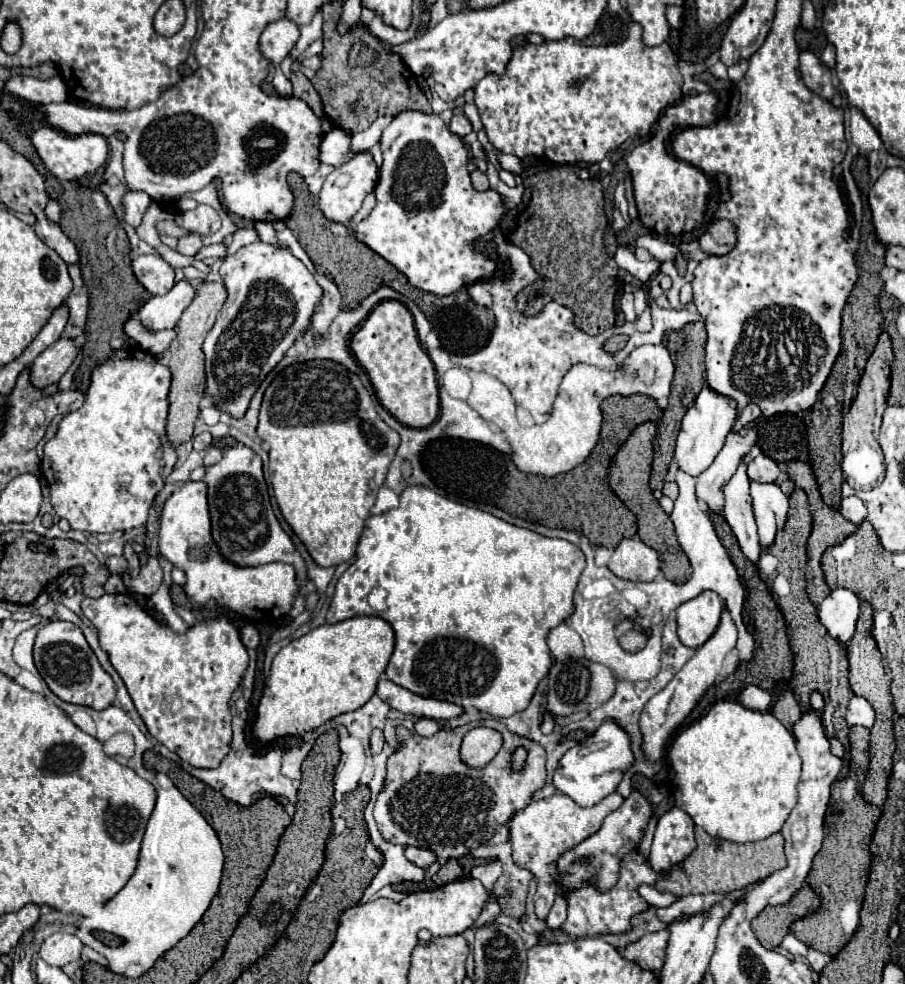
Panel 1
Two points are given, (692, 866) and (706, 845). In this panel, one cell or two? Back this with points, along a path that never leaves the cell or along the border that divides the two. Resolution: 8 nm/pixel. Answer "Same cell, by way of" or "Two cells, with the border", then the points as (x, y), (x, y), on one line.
Same cell, by way of (699, 856)

